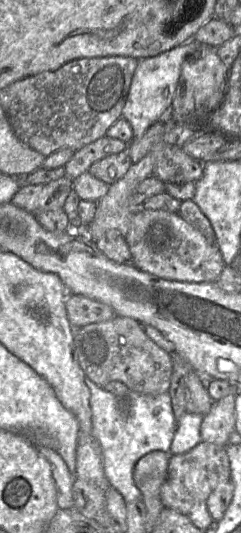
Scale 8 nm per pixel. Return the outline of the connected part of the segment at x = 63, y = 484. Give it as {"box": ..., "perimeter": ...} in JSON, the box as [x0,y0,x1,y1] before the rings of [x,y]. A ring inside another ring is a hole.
{"box":[35,446,75,509],"perimeter":[[[35,446],[40,454],[49,462],[57,491],[59,509],[73,509],[72,487],[75,481],[73,475],[61,455],[50,448]]]}

